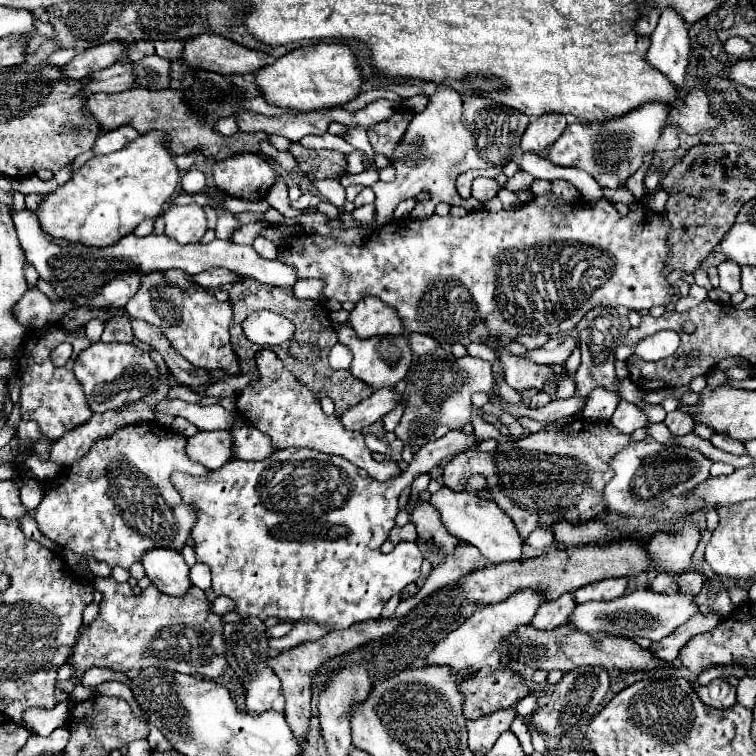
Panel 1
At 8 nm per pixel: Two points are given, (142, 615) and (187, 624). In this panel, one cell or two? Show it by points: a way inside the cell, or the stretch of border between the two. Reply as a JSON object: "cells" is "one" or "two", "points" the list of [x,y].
{"cells":"one","points":[[166,609]]}

